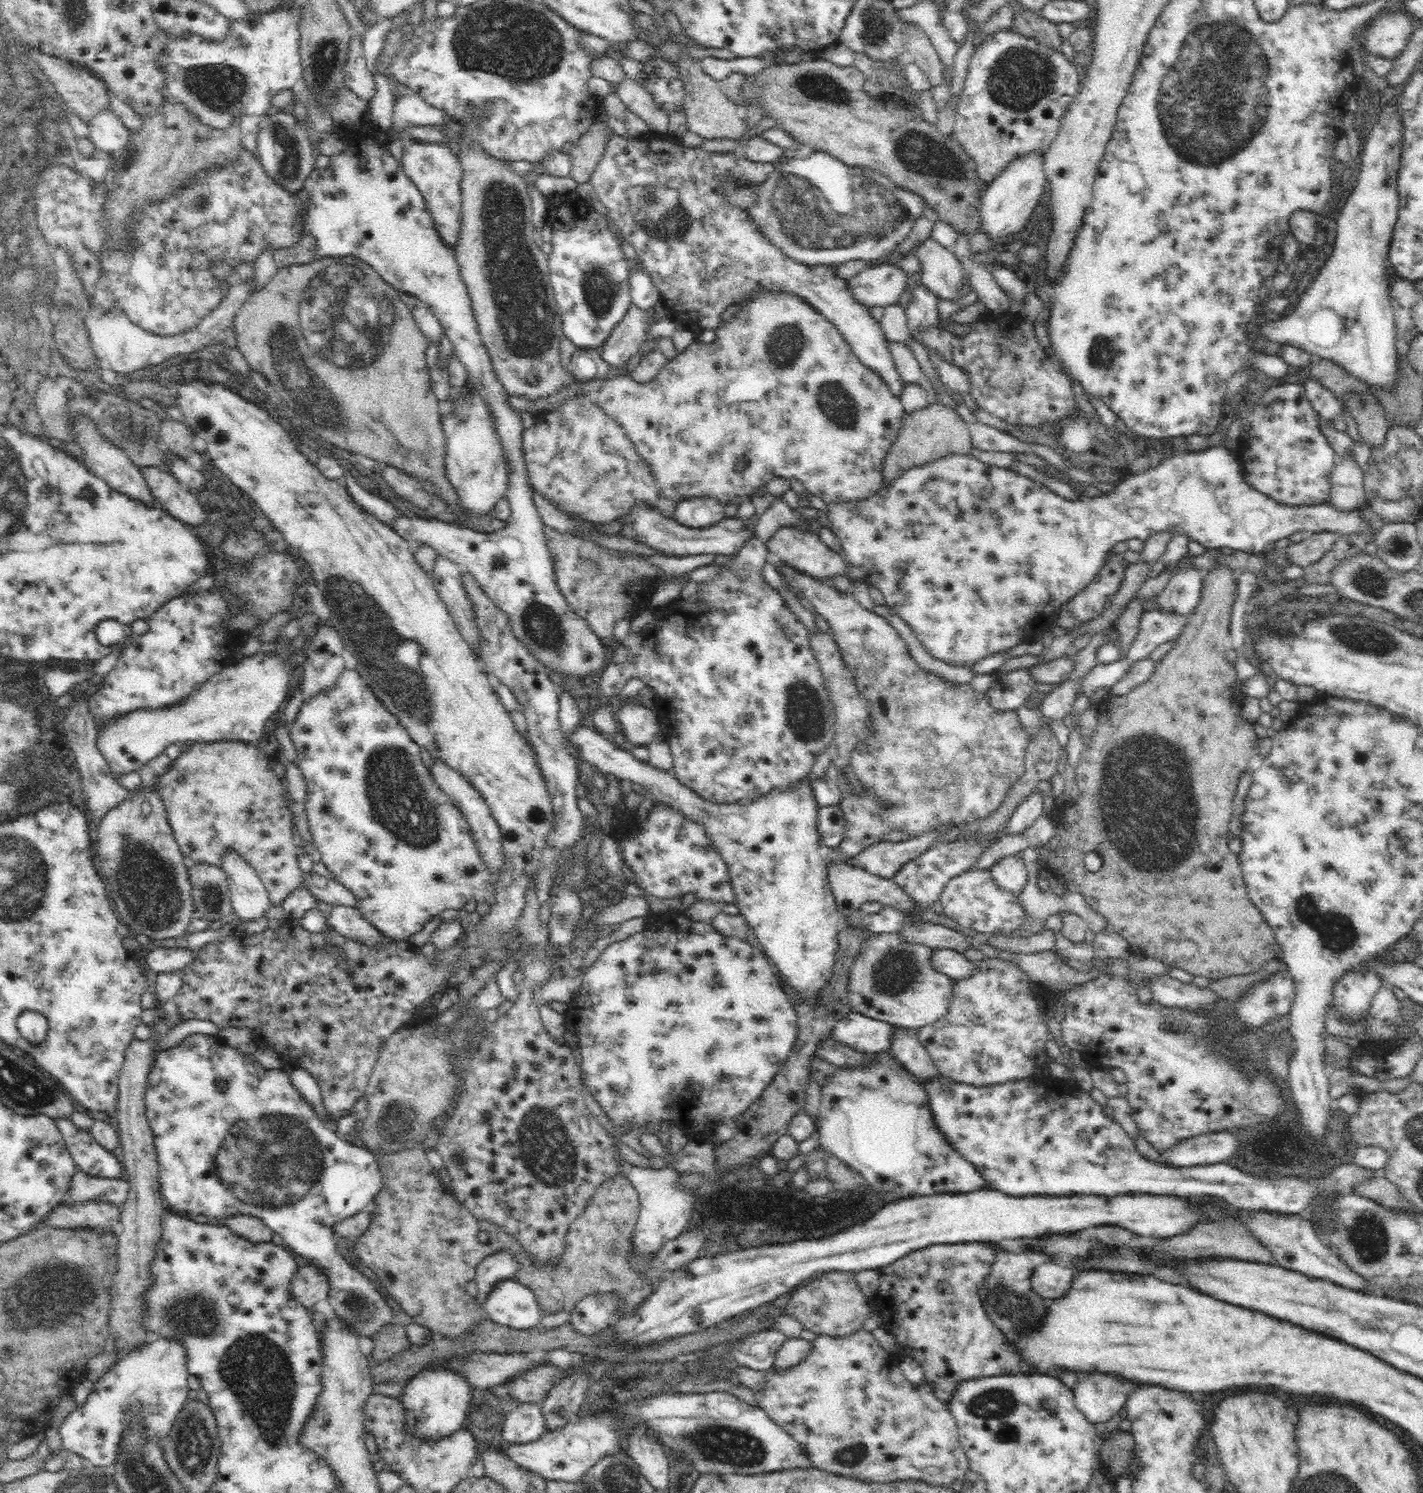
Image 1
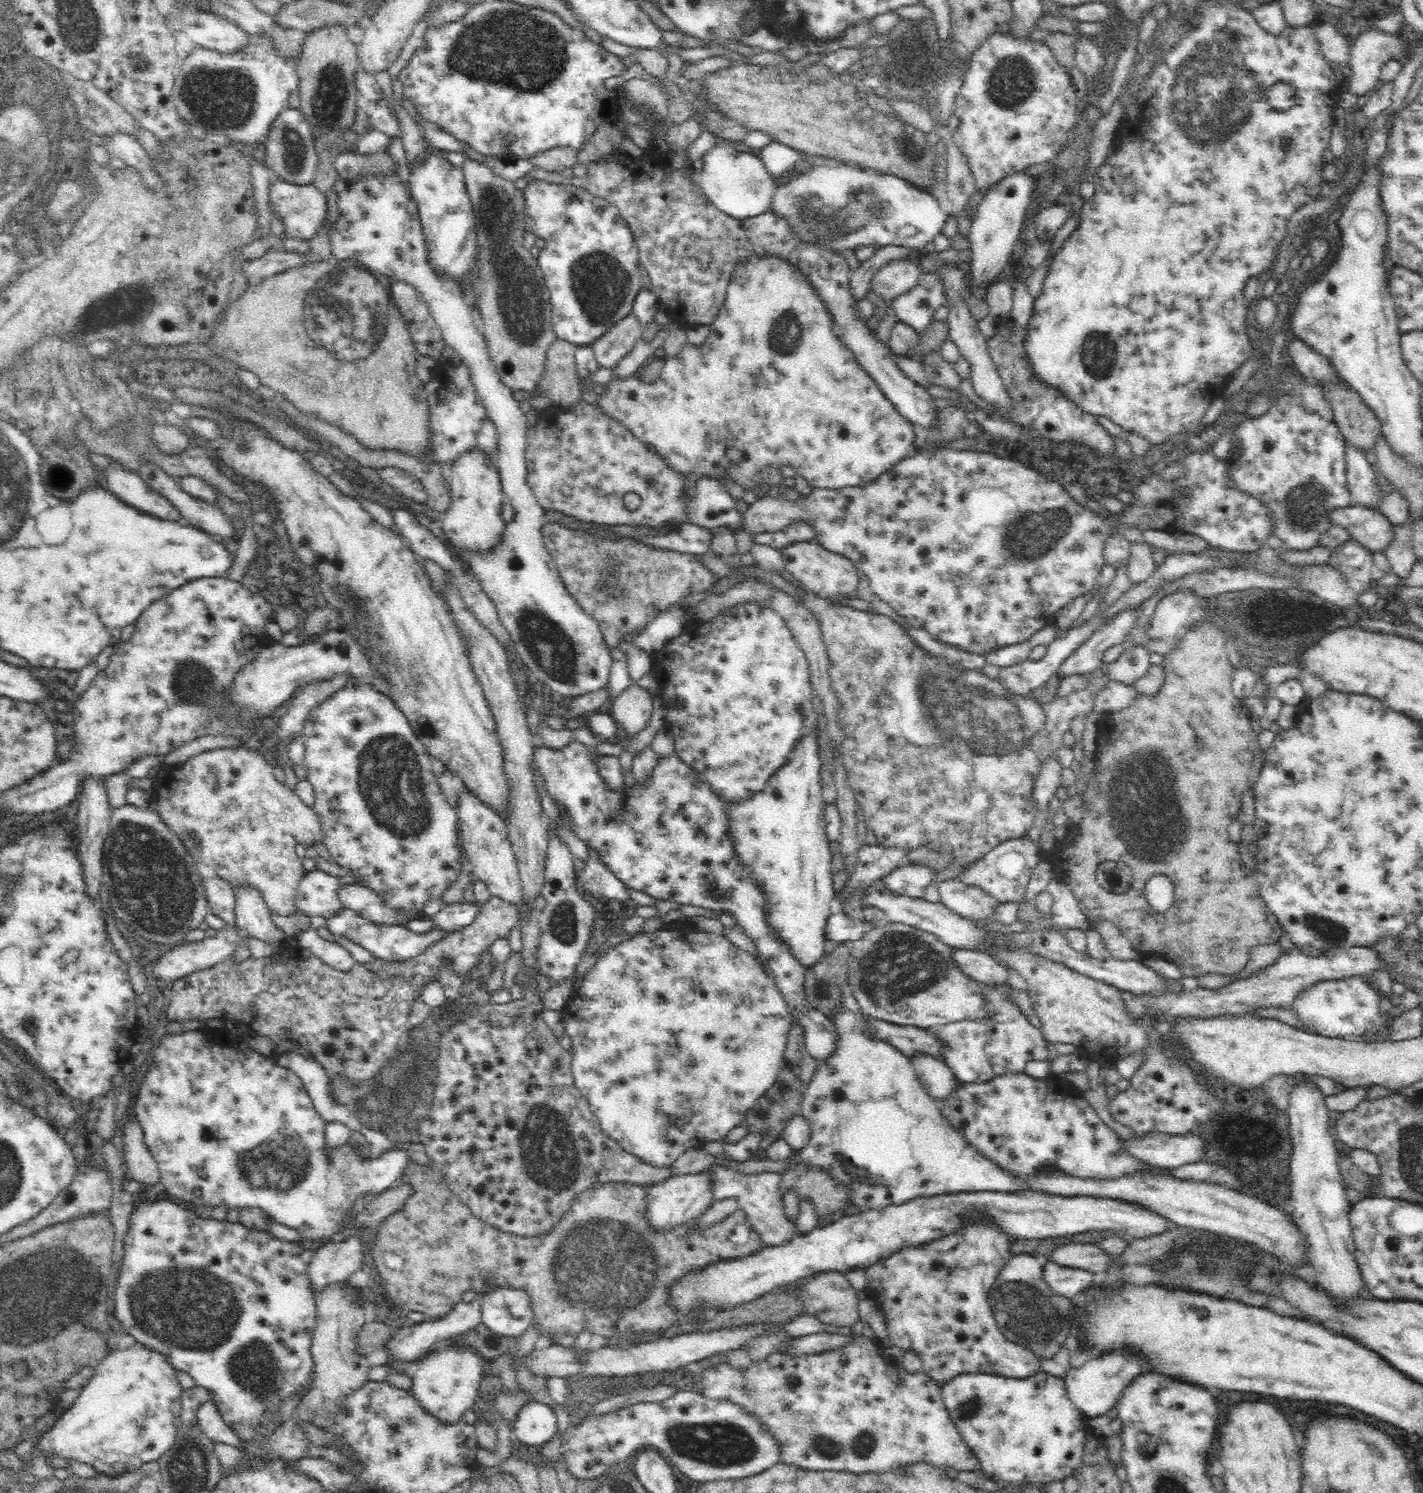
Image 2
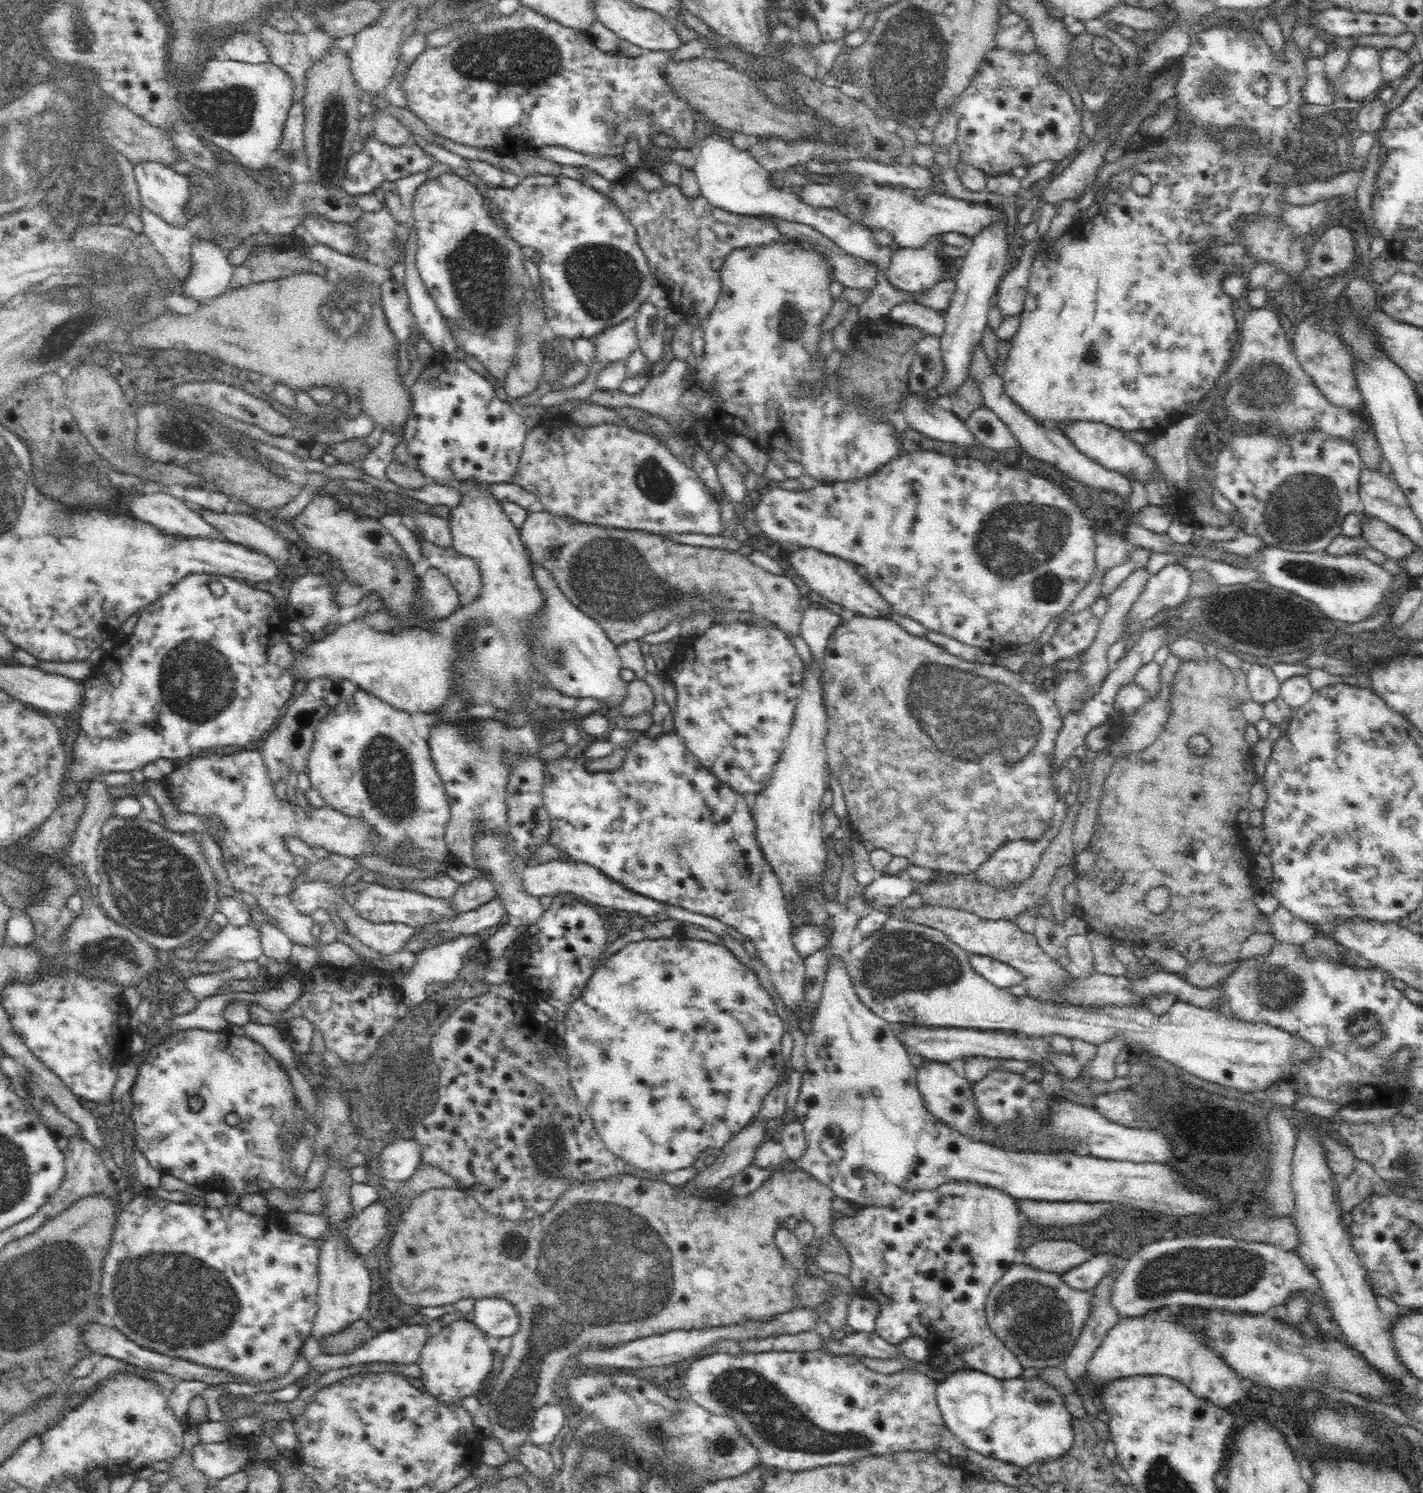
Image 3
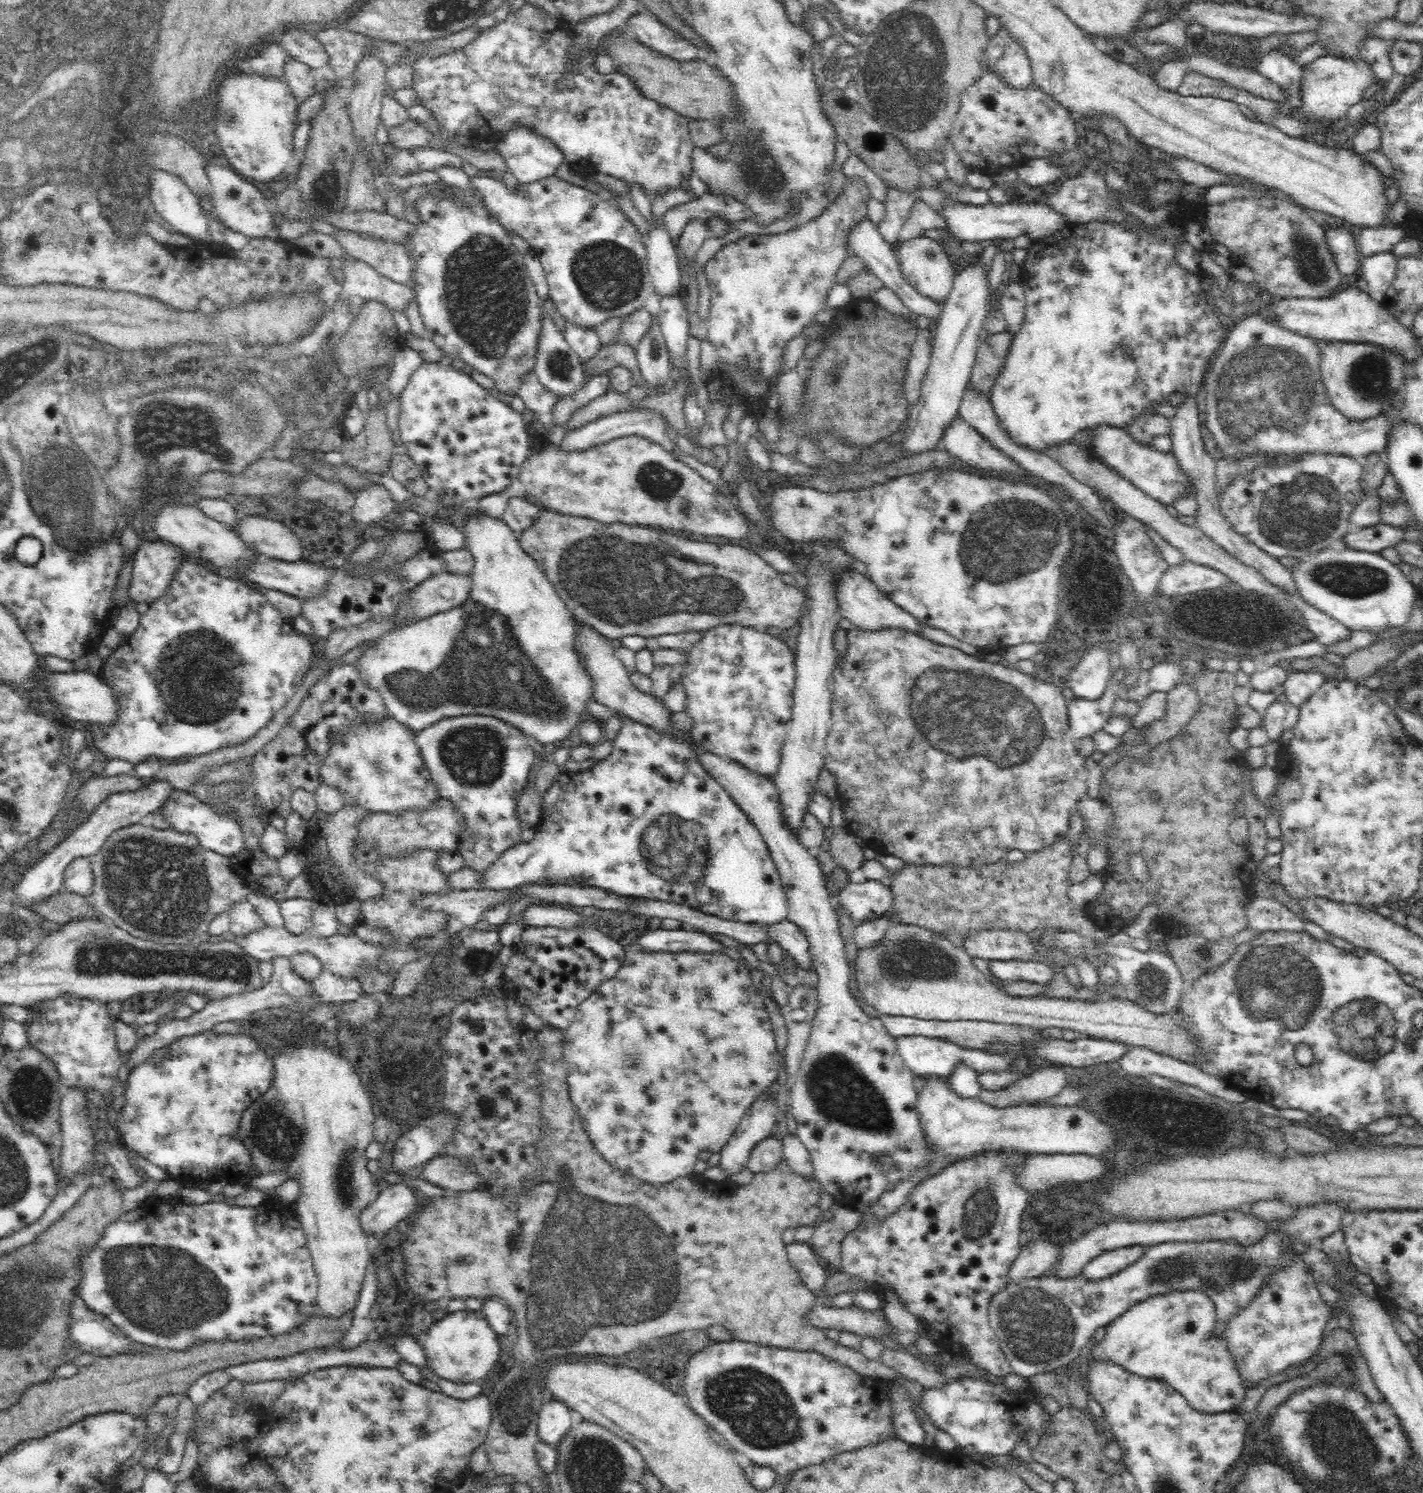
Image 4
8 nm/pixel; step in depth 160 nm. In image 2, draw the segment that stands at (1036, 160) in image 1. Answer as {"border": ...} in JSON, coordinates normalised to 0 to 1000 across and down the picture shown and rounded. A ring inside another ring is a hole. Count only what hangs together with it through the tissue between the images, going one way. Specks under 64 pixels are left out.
{"border":[[[715,114],[701,121],[691,129],[684,143],[684,147],[682,148],[680,159],[684,170],[682,192],[687,194],[688,192],[694,191],[703,182],[705,182],[706,178],[708,178],[711,166],[715,162],[718,153],[720,153],[721,141],[724,139],[724,137],[726,137],[729,119],[730,118],[724,118],[722,115]]]}

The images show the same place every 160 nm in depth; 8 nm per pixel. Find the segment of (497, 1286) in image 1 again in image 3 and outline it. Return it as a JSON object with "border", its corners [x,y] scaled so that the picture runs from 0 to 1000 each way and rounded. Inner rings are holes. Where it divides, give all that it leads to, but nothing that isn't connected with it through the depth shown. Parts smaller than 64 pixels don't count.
{"border":[[[349,867],[335,870],[332,885],[341,894],[360,896],[365,889],[366,881],[361,872]]]}

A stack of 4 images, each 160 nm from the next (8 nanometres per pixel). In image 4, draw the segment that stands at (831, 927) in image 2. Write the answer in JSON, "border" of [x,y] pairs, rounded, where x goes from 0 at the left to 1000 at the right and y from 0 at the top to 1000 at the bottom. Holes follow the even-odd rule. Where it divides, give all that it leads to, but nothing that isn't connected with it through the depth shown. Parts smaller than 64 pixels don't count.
{"border":[[[554,616],[545,619],[541,626],[545,628],[559,642],[561,648],[566,649],[571,647],[569,640],[569,630],[562,620],[557,618]]]}

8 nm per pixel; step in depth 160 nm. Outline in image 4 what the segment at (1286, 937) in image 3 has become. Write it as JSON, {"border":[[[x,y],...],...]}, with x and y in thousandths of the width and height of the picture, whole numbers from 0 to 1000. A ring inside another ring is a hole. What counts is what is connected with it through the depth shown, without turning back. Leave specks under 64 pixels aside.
{"border":[[[880,601],[877,605],[877,617],[878,617],[879,622],[887,624],[887,625],[918,624],[916,614],[907,610],[899,602]]]}

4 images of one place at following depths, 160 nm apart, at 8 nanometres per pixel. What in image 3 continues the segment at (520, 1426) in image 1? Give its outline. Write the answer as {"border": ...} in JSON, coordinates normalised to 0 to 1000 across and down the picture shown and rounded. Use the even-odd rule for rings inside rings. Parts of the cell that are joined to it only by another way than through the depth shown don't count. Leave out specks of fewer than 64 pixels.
{"border":[[[385,940],[375,946],[370,964],[376,969],[385,969],[389,967],[389,964],[395,957],[397,947],[394,940]]]}

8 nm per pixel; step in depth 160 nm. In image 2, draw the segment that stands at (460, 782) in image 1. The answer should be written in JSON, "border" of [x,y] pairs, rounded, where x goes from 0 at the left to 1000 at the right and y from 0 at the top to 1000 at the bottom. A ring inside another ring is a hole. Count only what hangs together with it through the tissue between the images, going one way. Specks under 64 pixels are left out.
{"border":[[[329,527],[323,528],[321,537],[321,547],[323,549],[324,562],[330,578],[332,580],[332,588],[339,589],[345,599],[353,603],[365,605],[366,593],[363,576],[360,563],[356,560],[356,551],[346,541],[339,537]]]}

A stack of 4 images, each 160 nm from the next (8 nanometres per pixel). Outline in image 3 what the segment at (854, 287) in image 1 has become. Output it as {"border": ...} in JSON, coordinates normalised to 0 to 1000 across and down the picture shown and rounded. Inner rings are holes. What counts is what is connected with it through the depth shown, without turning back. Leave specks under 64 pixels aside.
{"border":[[[656,159],[649,167],[628,166],[621,185],[631,194],[647,196],[655,193],[663,182],[658,169],[659,159]]]}

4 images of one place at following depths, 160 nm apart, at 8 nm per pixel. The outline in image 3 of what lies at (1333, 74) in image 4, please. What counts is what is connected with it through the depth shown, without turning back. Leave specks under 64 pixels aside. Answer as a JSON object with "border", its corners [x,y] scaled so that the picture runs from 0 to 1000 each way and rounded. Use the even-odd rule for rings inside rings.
{"border":[[[952,30],[948,33],[947,44],[941,51],[941,55],[935,61],[938,66],[947,64],[950,67],[959,68],[969,62],[971,33],[964,31]]]}

